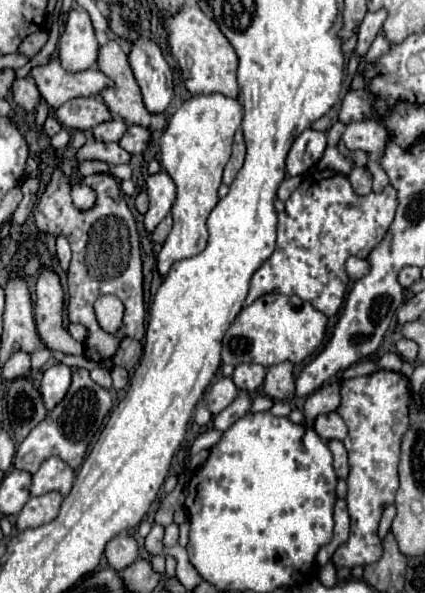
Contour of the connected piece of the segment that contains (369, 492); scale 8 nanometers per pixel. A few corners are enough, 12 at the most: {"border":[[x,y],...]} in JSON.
{"border":[[409,381],[341,383],[349,427],[349,539],[335,567],[383,555],[377,527],[399,487]]}

